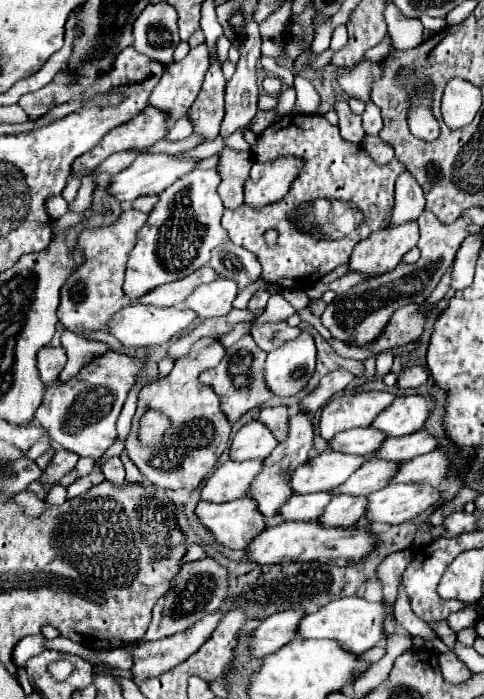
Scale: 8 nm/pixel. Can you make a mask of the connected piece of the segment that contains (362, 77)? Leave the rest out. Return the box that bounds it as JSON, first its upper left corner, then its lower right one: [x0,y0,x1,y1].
[339,61,381,103]

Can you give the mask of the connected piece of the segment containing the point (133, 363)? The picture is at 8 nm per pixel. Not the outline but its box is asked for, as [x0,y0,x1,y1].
[35,351,144,459]

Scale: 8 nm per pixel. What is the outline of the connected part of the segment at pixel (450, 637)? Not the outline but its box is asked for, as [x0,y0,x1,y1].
[429,621,455,647]

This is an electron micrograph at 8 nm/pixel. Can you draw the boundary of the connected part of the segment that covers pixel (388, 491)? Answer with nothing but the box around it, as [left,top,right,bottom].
[365,485,439,525]

